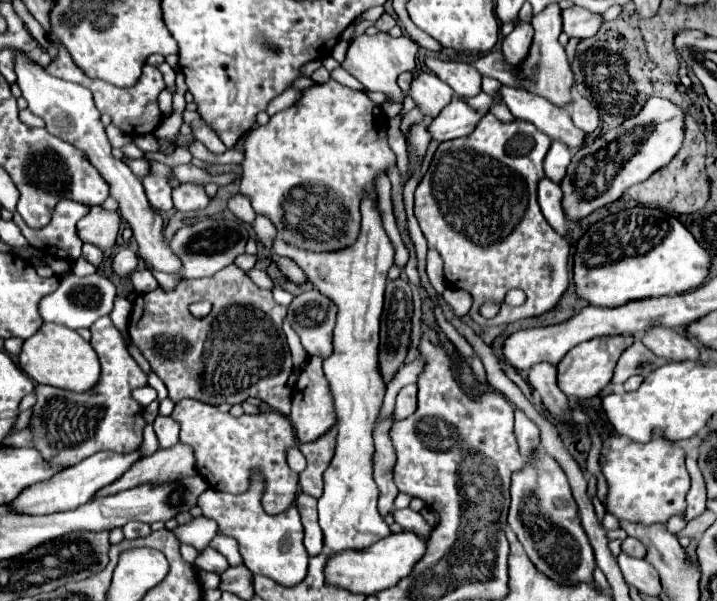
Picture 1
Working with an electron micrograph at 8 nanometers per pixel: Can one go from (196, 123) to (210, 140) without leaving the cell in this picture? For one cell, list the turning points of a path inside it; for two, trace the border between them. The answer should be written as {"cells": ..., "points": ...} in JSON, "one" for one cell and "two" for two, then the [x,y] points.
{"cells":"one","points":[[200,133]]}

